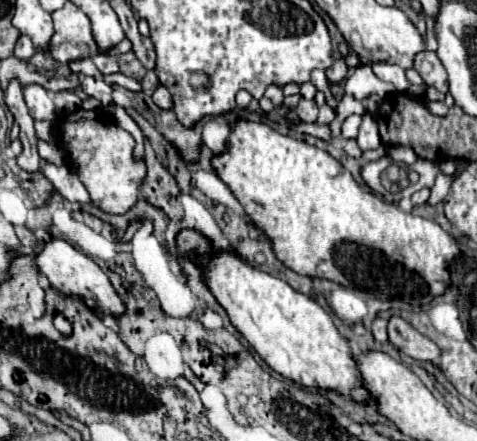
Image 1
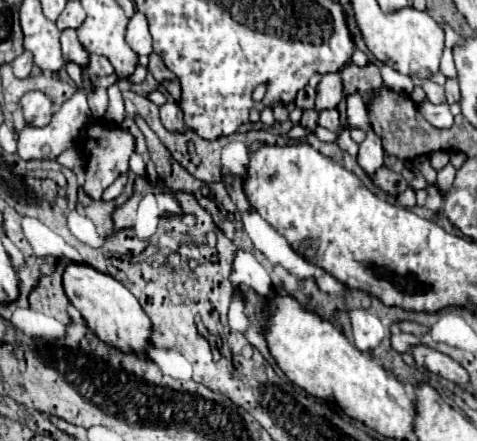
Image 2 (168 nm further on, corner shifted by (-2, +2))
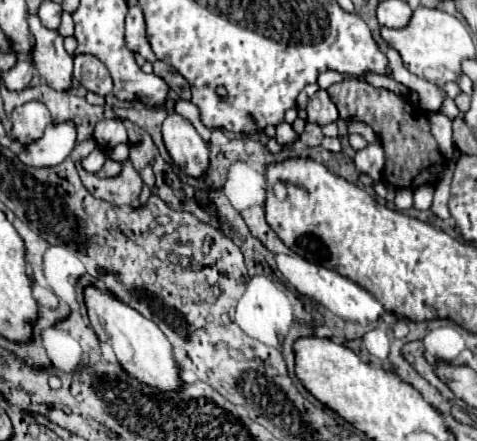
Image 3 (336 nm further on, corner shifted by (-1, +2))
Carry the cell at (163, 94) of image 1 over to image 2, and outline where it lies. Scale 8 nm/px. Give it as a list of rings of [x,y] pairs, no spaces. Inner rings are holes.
[[[168,101],[166,105],[160,107],[160,119],[162,119],[162,125],[170,131],[170,133],[184,133],[188,127],[184,125],[184,119],[182,119],[182,109],[174,103],[174,101]]]

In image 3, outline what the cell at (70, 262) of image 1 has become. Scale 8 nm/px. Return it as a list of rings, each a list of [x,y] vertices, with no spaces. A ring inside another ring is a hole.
[[[87,285],[83,289],[83,297],[85,297],[85,307],[87,307],[87,315],[89,315],[93,331],[97,333],[101,341],[113,347],[117,361],[129,375],[157,389],[179,389],[183,381],[179,377],[179,369],[173,359],[171,343],[151,319],[145,319],[131,305],[123,303],[115,295],[109,295],[97,289],[95,285]]]

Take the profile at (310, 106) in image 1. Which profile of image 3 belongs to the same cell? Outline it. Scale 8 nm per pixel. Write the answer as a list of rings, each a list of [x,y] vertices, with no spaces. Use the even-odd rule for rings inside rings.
[[[307,123],[305,125],[305,131],[301,133],[301,143],[307,145],[307,147],[315,147],[315,145],[321,145],[323,141],[323,133],[321,133],[321,127],[315,125],[315,123]]]

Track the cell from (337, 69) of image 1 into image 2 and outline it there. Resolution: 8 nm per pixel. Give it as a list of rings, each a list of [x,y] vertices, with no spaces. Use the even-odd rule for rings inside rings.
[[[328,73],[322,77],[322,81],[316,87],[316,105],[314,109],[320,113],[324,109],[336,109],[340,99],[344,97],[342,93],[342,79],[340,73]]]

